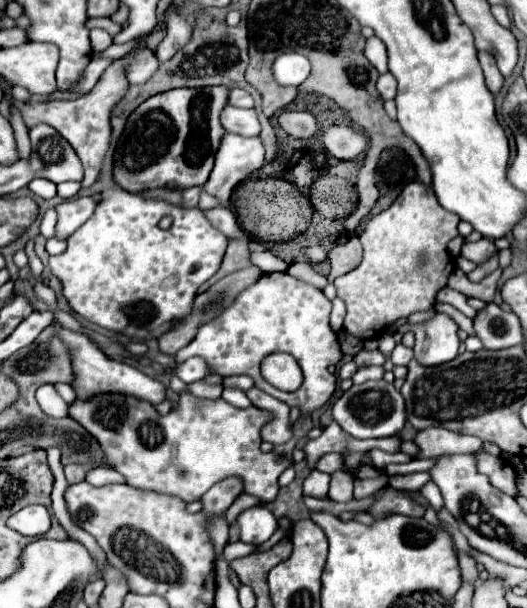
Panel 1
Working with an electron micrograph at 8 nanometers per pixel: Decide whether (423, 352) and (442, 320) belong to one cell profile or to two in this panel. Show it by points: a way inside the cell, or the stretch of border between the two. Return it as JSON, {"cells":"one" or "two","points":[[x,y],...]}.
{"cells":"one","points":[[423,351]]}

